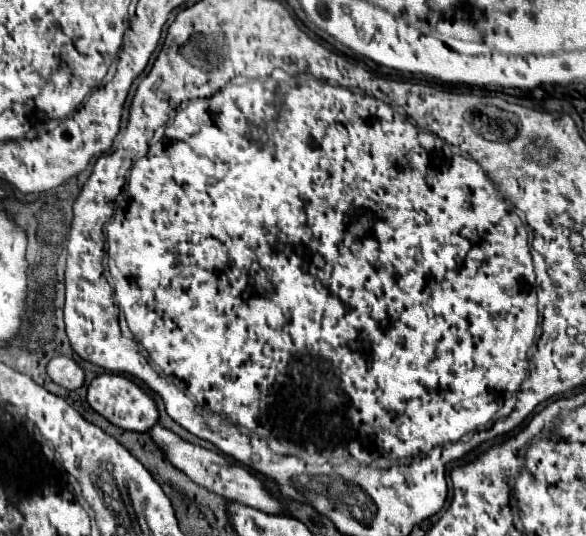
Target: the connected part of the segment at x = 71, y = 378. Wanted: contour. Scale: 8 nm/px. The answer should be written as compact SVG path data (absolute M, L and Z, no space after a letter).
M55 356L48 362L48 376L66 390L78 390L84 384L84 371L71 356Z

